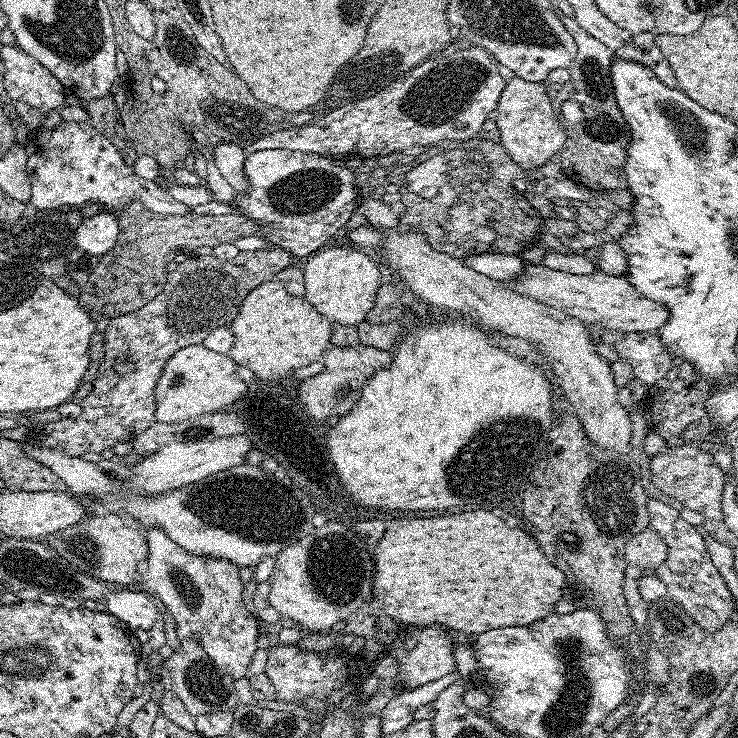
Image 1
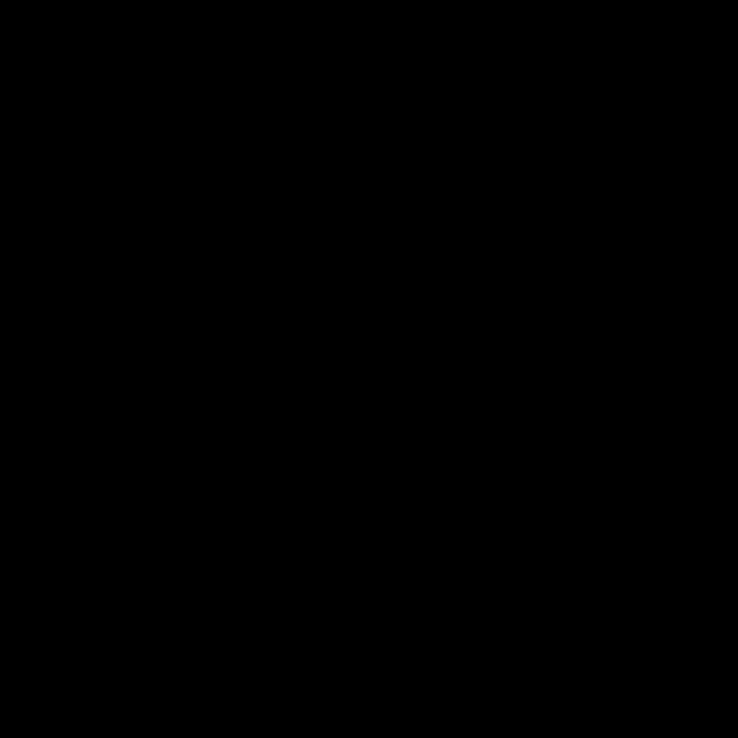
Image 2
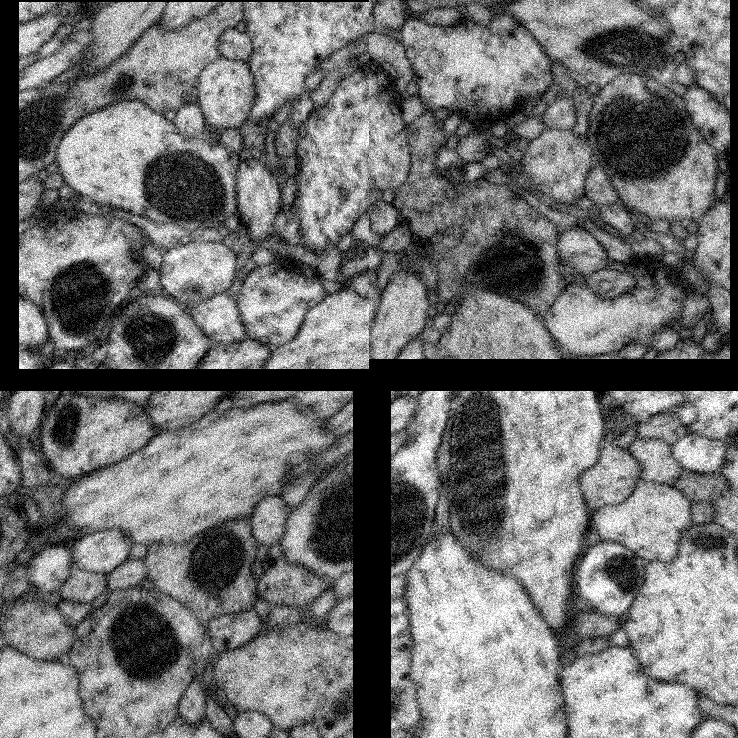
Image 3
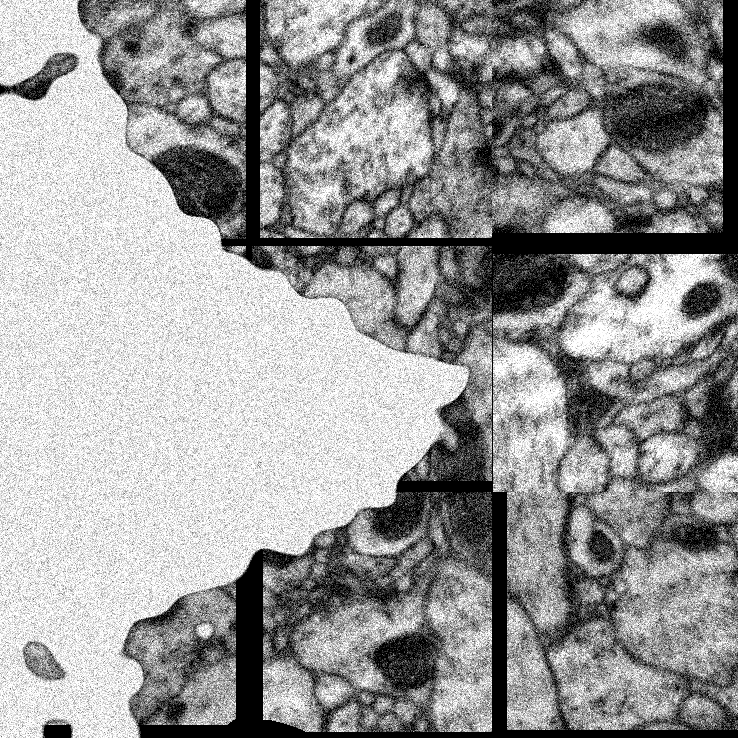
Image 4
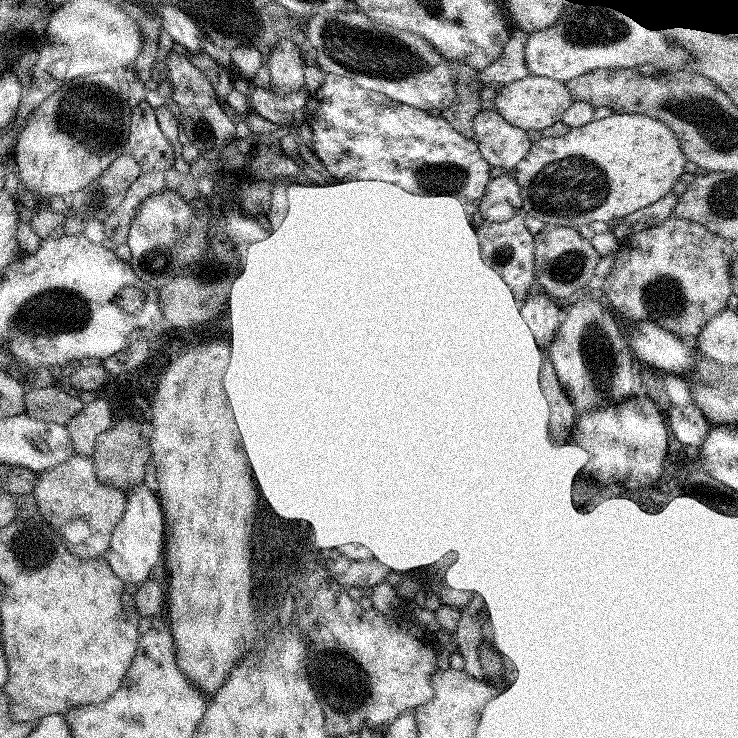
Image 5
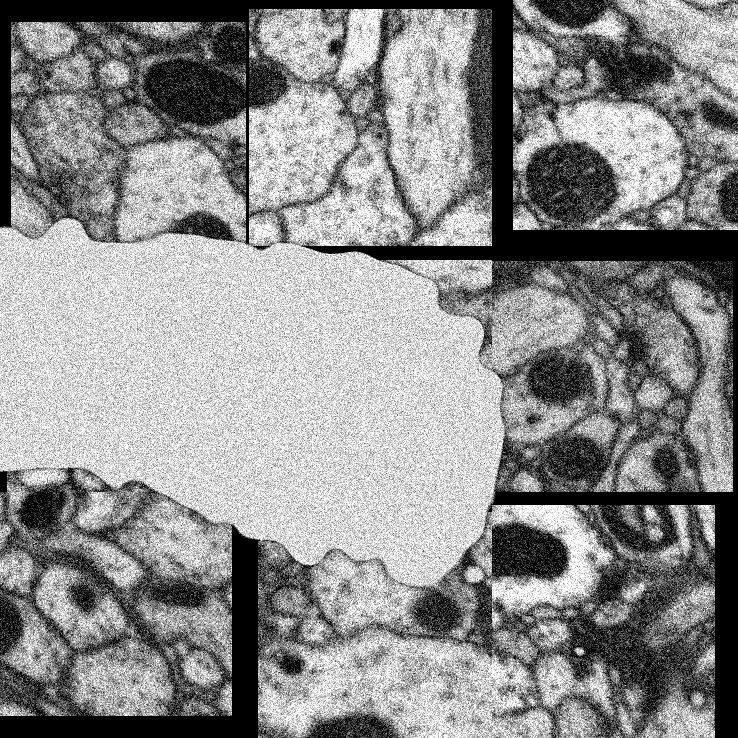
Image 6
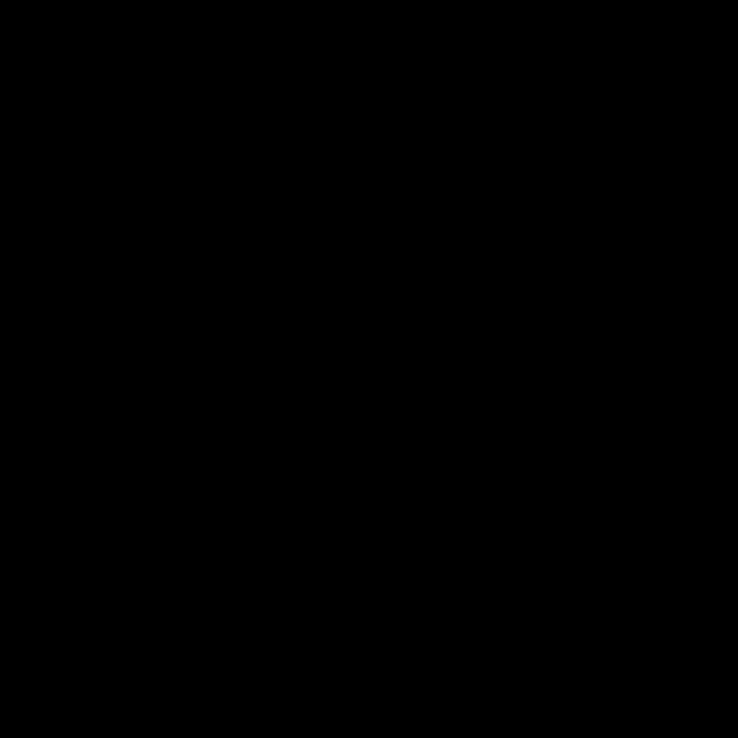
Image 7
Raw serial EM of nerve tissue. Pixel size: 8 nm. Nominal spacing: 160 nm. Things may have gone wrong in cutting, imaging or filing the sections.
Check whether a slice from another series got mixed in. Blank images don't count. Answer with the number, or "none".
1

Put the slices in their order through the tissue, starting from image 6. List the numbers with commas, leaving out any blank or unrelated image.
6, 5, 4, 3

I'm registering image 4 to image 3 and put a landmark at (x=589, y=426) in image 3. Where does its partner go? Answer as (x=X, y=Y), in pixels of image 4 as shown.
(x=550, y=420)

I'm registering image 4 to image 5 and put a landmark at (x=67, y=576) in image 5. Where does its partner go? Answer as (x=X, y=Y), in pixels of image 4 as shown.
(x=674, y=565)

